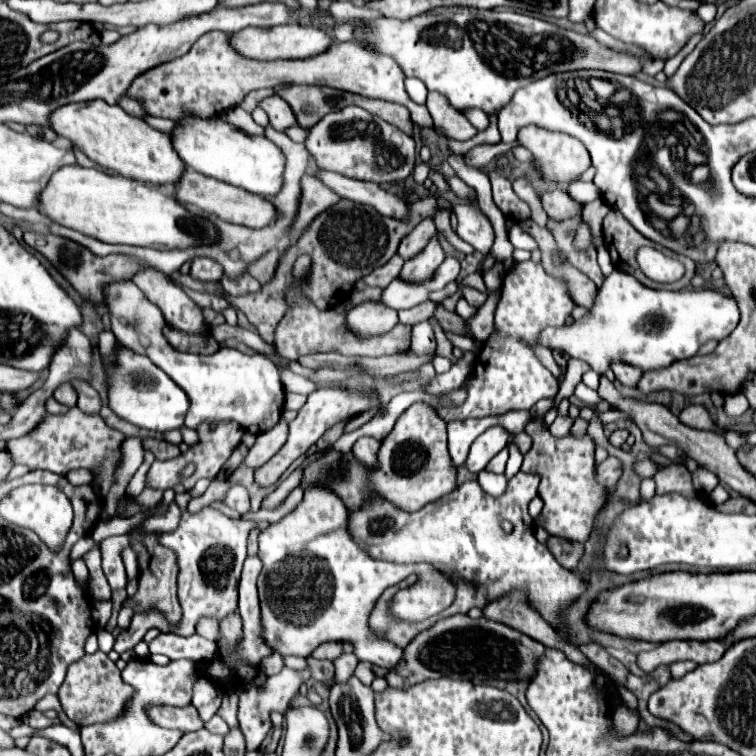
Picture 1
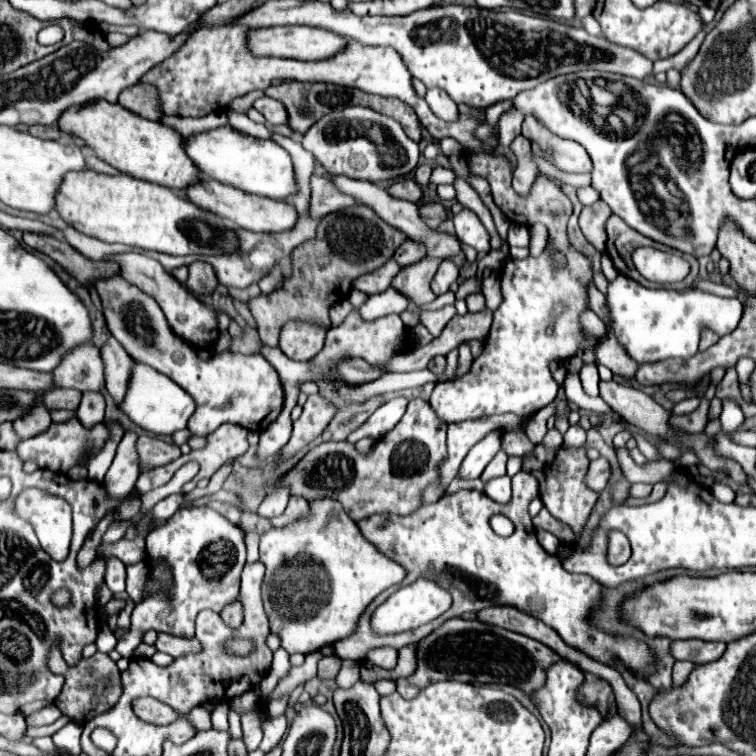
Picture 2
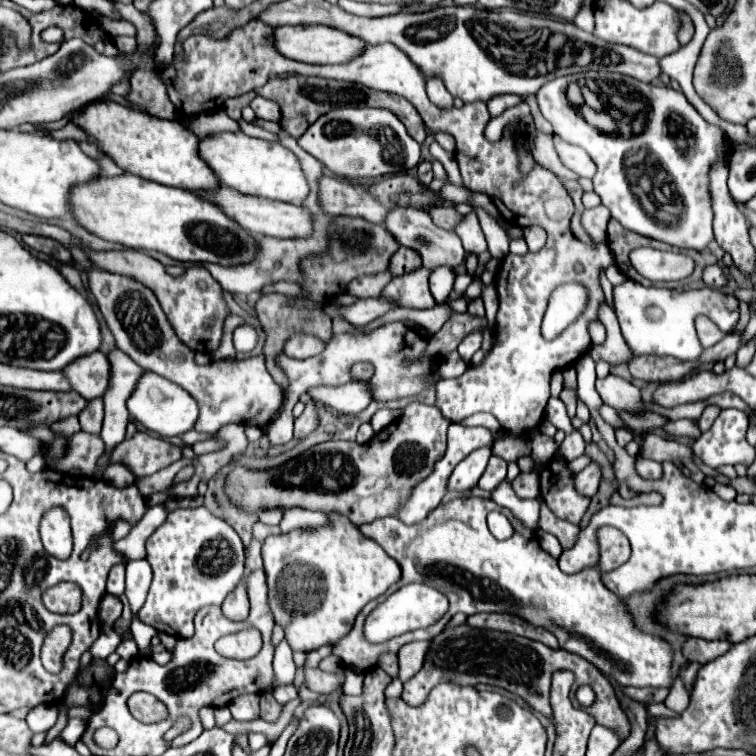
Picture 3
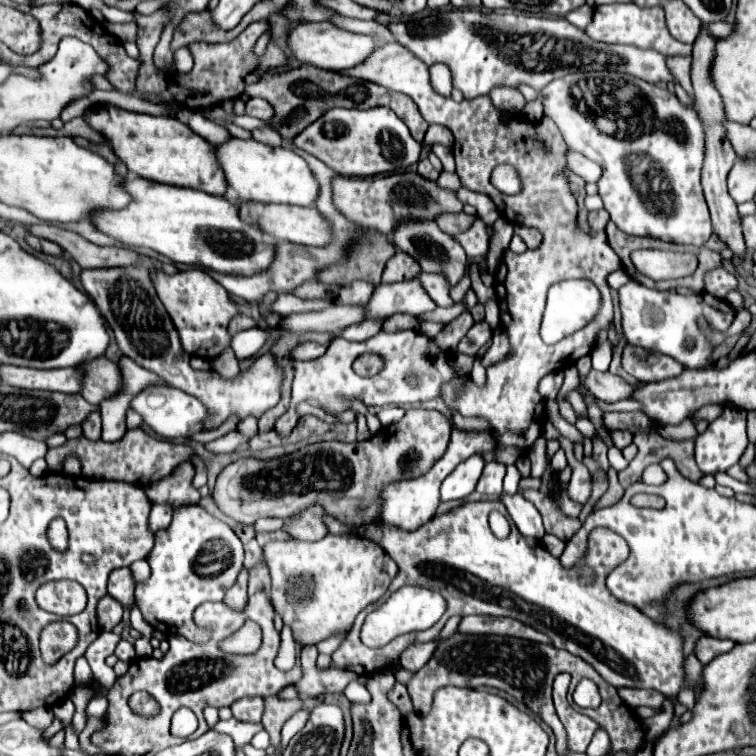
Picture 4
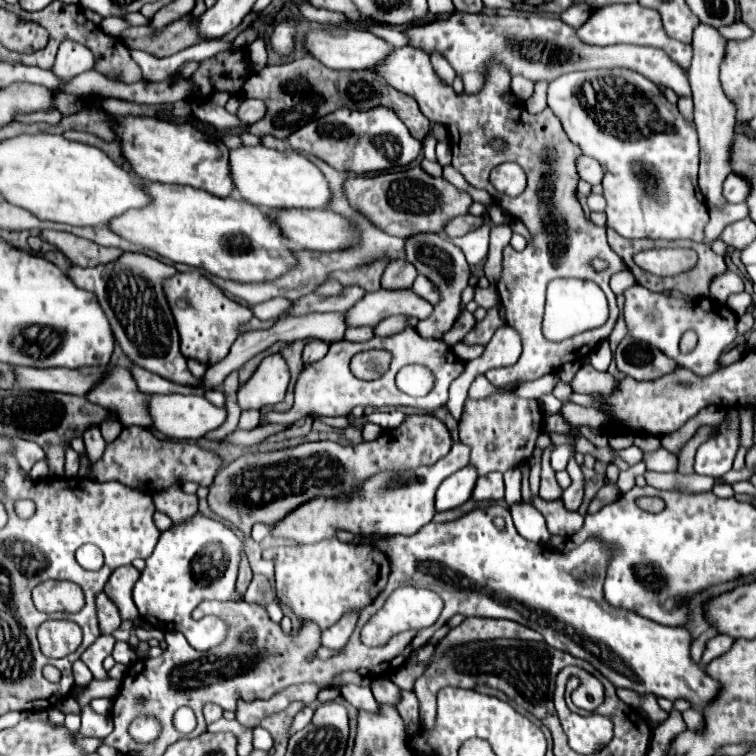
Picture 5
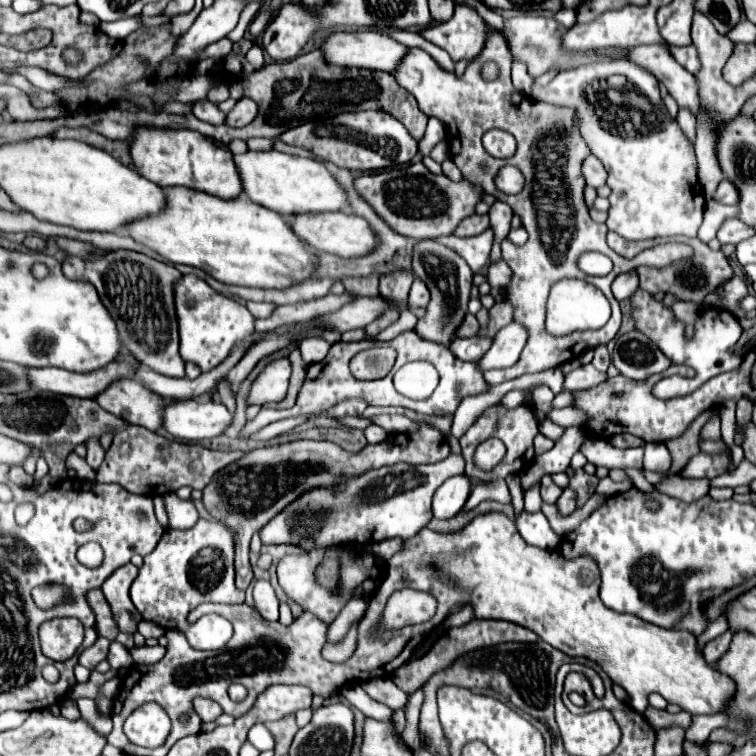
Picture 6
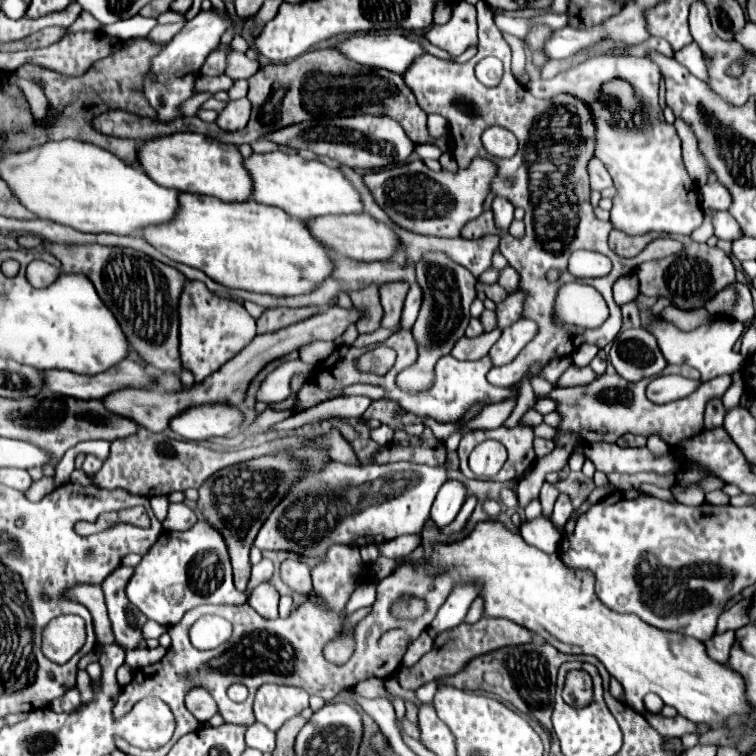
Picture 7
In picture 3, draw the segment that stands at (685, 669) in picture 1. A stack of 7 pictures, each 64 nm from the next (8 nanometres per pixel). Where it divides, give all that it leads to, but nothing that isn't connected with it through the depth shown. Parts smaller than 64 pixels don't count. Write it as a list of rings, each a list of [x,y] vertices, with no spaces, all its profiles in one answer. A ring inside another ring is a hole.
[[[680,676],[676,678],[676,682],[672,686],[672,692],[668,694],[668,698],[666,698],[664,704],[670,710],[674,710],[674,712],[682,712],[682,708],[688,706],[688,690],[686,690],[686,686],[684,686],[684,682],[682,682]]]

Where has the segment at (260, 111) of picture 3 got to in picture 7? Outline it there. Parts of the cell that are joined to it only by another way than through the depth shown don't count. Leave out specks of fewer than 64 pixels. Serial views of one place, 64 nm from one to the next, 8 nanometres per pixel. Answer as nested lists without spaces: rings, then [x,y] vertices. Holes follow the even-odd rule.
[[[248,98],[228,102],[228,106],[218,114],[216,124],[224,130],[240,130],[248,124],[250,112],[252,112],[252,104],[248,102]]]

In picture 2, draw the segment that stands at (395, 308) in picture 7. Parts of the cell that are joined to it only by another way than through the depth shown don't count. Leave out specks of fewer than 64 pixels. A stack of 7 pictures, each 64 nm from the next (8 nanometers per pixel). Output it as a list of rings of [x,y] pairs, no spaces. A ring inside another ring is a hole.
[[[406,238],[404,244],[400,244],[400,248],[396,250],[394,254],[394,260],[400,264],[400,266],[408,266],[408,264],[414,264],[416,260],[422,260],[426,256],[426,246],[424,242],[416,242],[412,238]]]

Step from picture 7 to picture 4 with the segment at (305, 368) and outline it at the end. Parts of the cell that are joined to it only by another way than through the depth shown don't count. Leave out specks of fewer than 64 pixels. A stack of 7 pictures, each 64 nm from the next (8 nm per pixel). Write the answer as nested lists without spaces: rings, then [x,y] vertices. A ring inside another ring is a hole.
[[[144,258],[138,266],[132,268],[104,268],[104,270],[84,270],[80,274],[82,288],[86,294],[94,300],[98,310],[102,312],[104,320],[110,324],[116,344],[142,368],[158,374],[168,386],[176,386],[198,400],[204,400],[208,406],[208,420],[204,430],[218,428],[222,422],[226,422],[230,416],[236,416],[238,420],[244,420],[248,416],[260,418],[266,410],[274,408],[280,402],[280,384],[282,384],[282,370],[276,366],[276,360],[272,354],[262,354],[246,370],[240,370],[240,374],[234,380],[222,378],[214,370],[194,370],[190,366],[190,354],[182,348],[178,332],[166,314],[160,298],[156,296],[156,290],[150,282],[148,266],[162,266],[166,274],[176,274],[178,268],[174,264],[160,264],[152,258]]]

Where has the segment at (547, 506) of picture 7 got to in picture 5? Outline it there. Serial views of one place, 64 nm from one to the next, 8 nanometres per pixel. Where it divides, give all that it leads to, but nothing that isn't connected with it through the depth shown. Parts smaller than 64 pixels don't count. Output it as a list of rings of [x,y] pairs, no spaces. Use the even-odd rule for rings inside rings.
[[[554,444],[544,450],[546,460],[542,460],[542,482],[540,482],[540,492],[538,494],[544,496],[544,500],[550,500],[550,498],[556,500],[556,498],[562,496],[562,488],[556,482],[556,472],[550,466],[550,454],[552,454],[552,450],[554,450]]]

